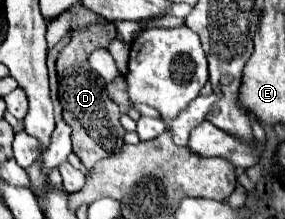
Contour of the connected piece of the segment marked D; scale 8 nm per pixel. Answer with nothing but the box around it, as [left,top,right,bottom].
[57,22,123,170]

